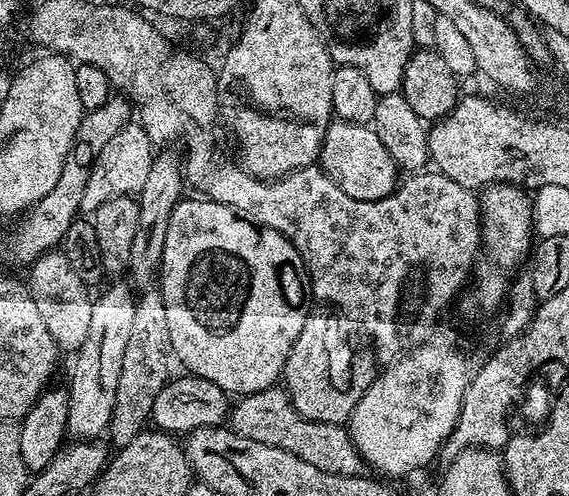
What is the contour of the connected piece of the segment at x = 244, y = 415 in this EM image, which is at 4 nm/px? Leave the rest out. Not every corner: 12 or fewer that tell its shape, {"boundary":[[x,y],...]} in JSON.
{"boundary":[[281,386],[229,408],[238,435],[333,475],[363,474],[349,430],[309,423]]}

